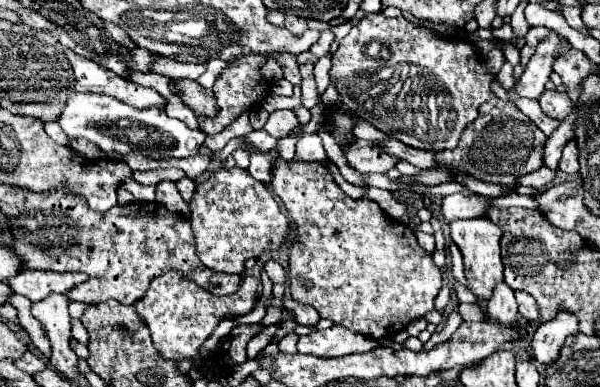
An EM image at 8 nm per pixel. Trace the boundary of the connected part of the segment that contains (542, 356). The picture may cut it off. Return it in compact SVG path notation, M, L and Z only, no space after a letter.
M559 310L555 318L549 322L541 322L535 330L535 336L531 340L535 358L541 364L551 364L557 360L557 354L561 350L561 342L579 332L579 318L573 312Z

